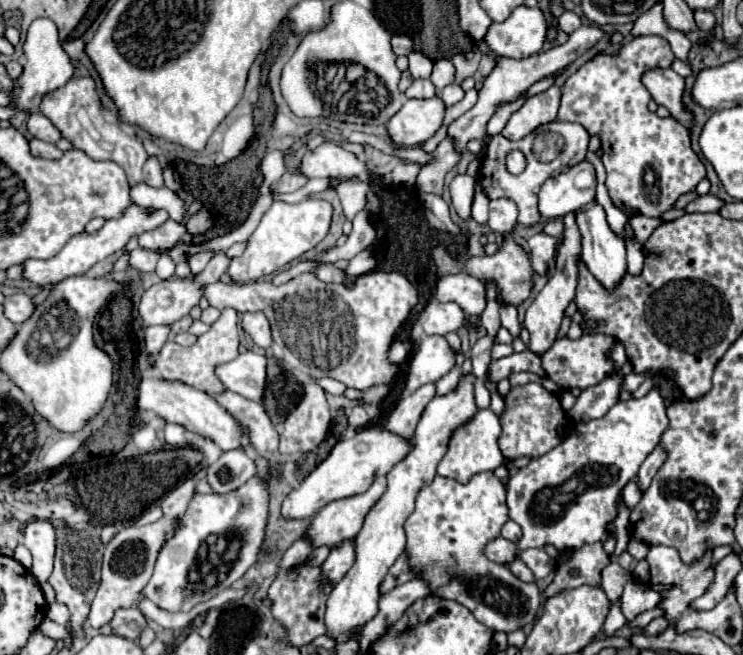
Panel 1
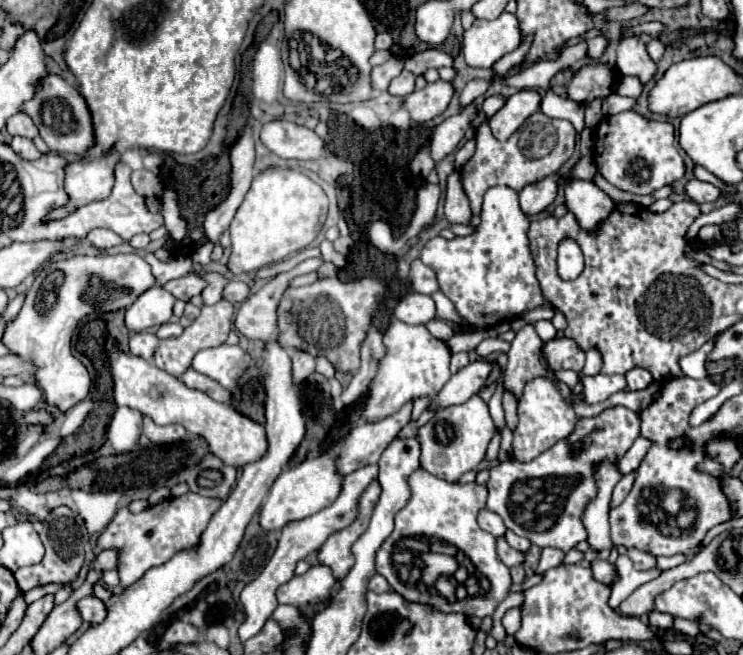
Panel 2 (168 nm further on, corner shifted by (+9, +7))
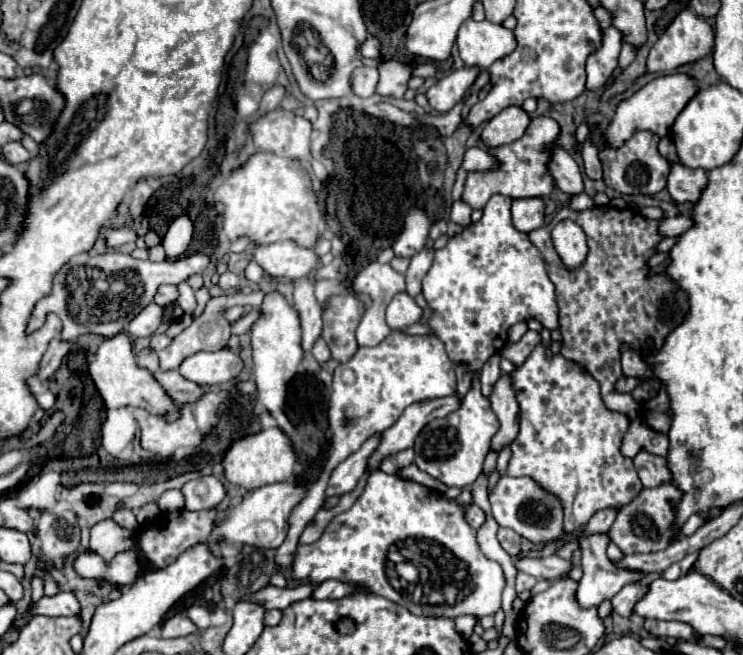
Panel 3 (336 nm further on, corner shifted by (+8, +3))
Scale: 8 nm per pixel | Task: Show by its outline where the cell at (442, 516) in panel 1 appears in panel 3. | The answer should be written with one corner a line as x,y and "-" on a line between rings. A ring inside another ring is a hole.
377,469
349,511
335,515
315,543
297,547
293,579
311,579
311,583
321,583
327,579
359,583
365,587
365,593
387,597
409,609
413,615
437,617
437,611
451,619
459,615
493,615
501,607
501,593
507,579
501,565
481,553
477,531
465,519
467,507
469,505
461,505
457,499
449,499
417,481
407,481
399,475
387,475
-
393,553
401,553
403,561
411,561
423,571
425,567
433,571
437,571
437,567
449,571
463,569
463,577
469,579
473,587
463,601
455,603
453,607
431,605
423,597
425,589
421,583
407,585
399,579
393,569

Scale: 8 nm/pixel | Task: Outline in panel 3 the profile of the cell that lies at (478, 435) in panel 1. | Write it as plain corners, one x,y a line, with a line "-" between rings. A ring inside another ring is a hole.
481,370
474,373
471,389
463,399
461,409
449,413
447,417
433,419
415,439
417,467
449,487
467,487
479,477
491,439
497,433
497,417
489,405
489,399
481,393
480,375

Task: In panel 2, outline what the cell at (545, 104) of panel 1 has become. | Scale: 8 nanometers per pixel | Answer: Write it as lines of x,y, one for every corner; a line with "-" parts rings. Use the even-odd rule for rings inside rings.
524,89
524,91
518,91
516,95
508,97
504,107
498,109
488,121
494,137
498,141
506,141
512,133
518,131
518,127
532,113
538,111
538,107
540,107
540,95
532,89

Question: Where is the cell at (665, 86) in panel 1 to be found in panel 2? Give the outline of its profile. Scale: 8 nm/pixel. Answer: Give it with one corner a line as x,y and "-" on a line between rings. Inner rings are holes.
624,27
620,31
622,37
618,39
618,49
616,49
616,69
620,71
620,75
636,75
640,77
642,83
646,83
652,79
656,63
646,53
642,39
636,35
626,37
626,33
628,29

